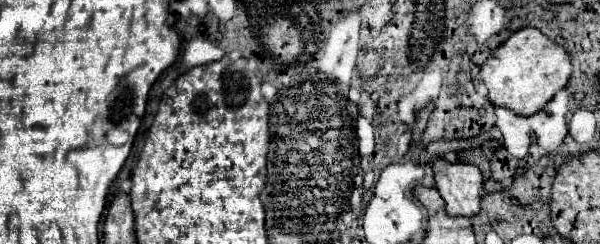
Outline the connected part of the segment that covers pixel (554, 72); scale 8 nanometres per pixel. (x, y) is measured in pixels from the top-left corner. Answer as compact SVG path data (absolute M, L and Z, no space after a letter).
M522 28L500 44L484 62L480 78L490 92L494 106L504 106L520 116L532 116L546 108L554 94L566 88L572 74L570 54L536 28Z

